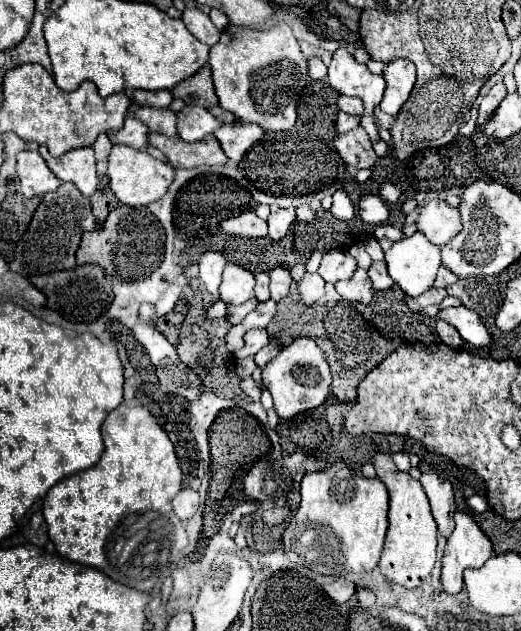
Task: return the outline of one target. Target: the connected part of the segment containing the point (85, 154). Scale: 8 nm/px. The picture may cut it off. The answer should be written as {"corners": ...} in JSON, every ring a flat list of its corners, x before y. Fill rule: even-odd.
{"corners":[[40,146,40,154,46,160,48,168,56,174,56,178,76,184,84,196,92,196,96,192,96,188,98,188,96,160,94,160,94,150,90,146,70,150,58,158,50,156,48,150,44,146]]}

